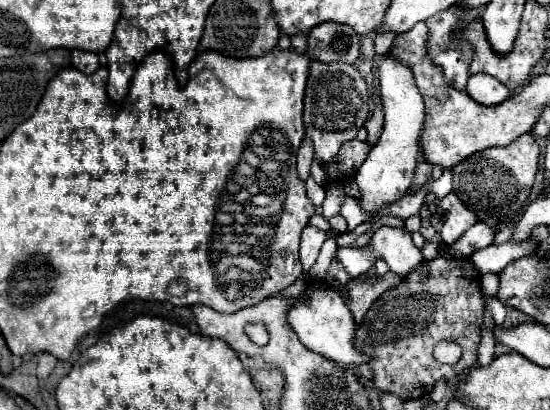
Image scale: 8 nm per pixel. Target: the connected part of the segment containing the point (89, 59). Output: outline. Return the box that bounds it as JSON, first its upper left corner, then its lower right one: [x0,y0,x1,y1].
[72,49,98,73]

